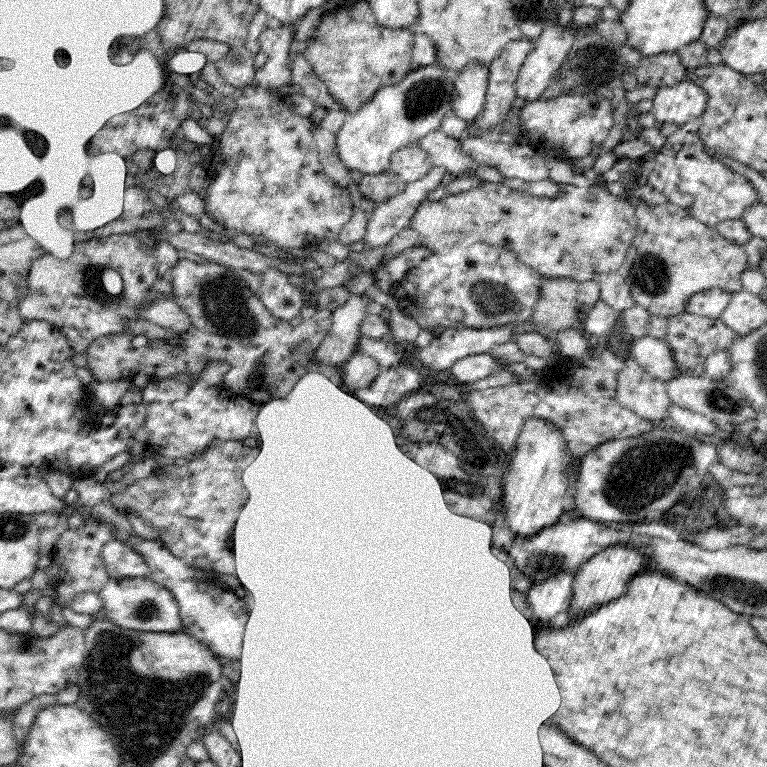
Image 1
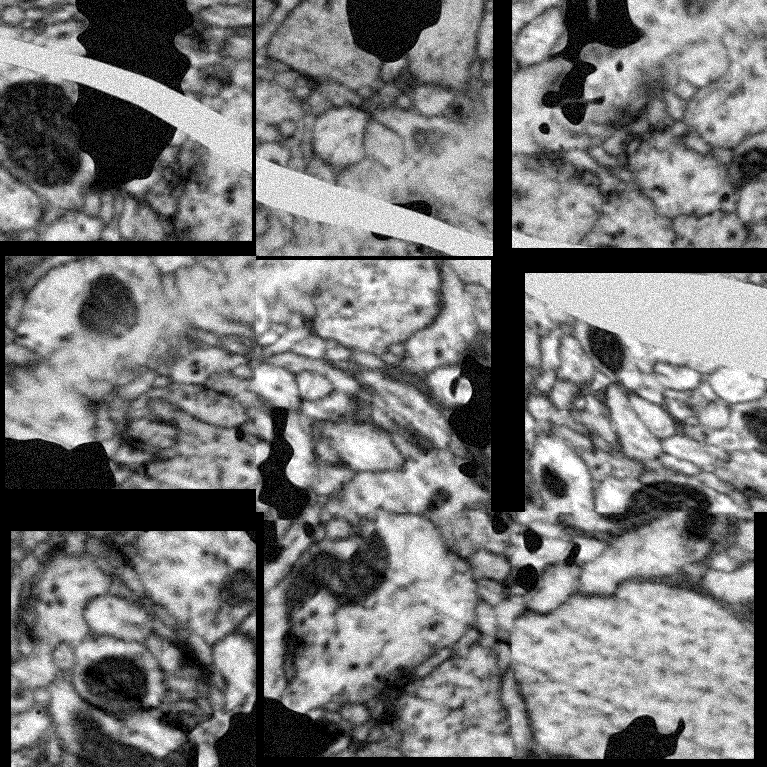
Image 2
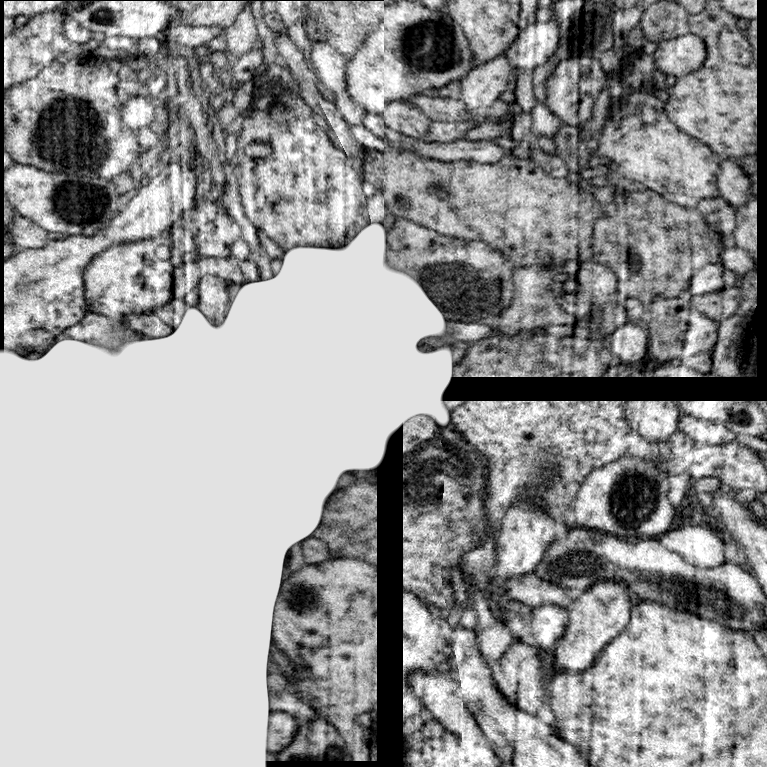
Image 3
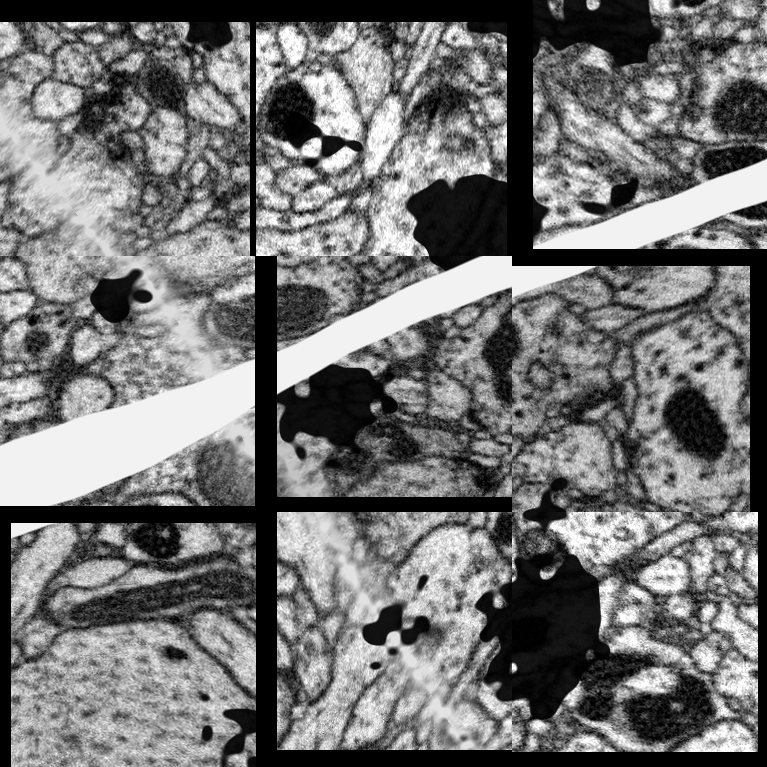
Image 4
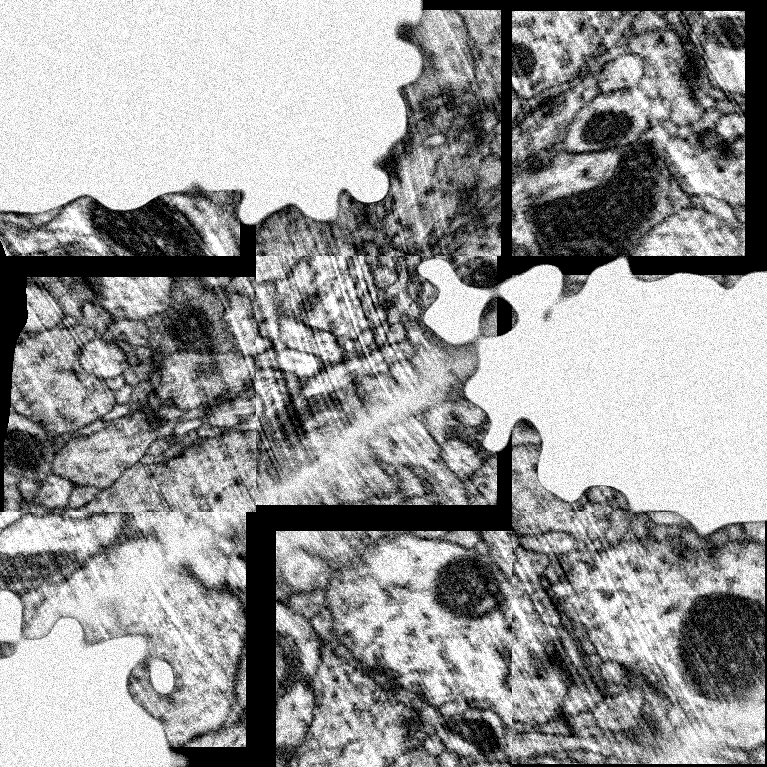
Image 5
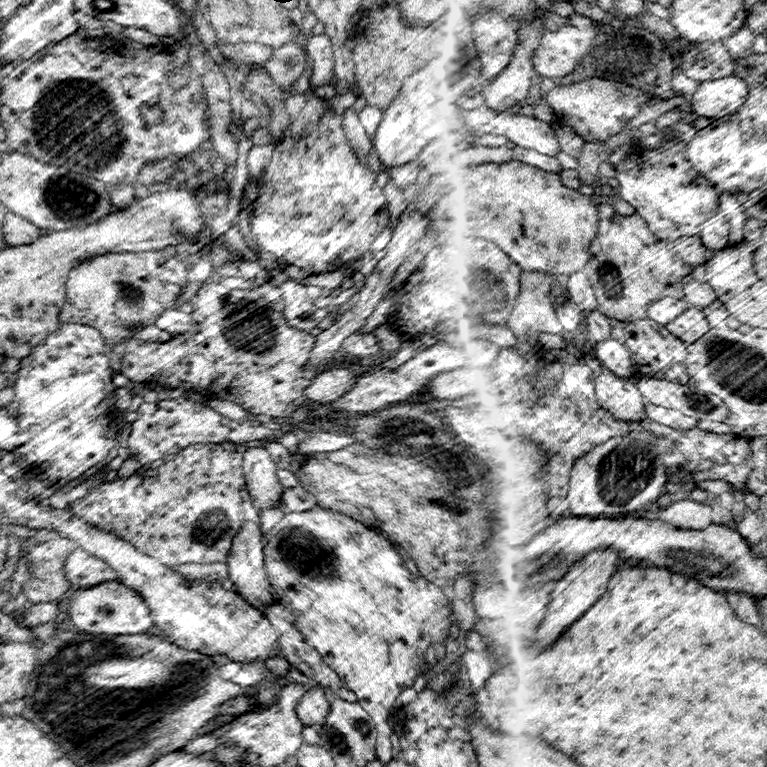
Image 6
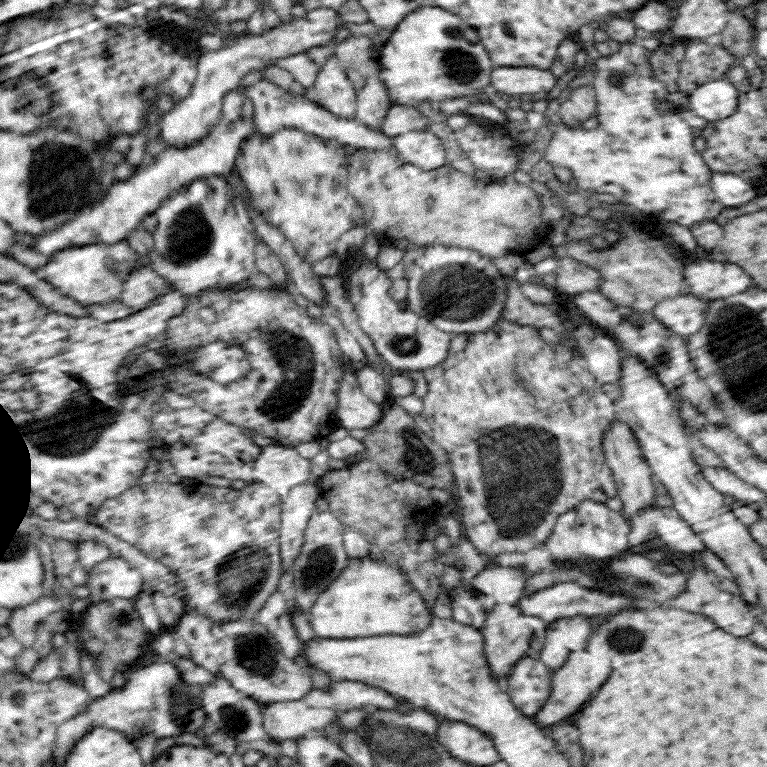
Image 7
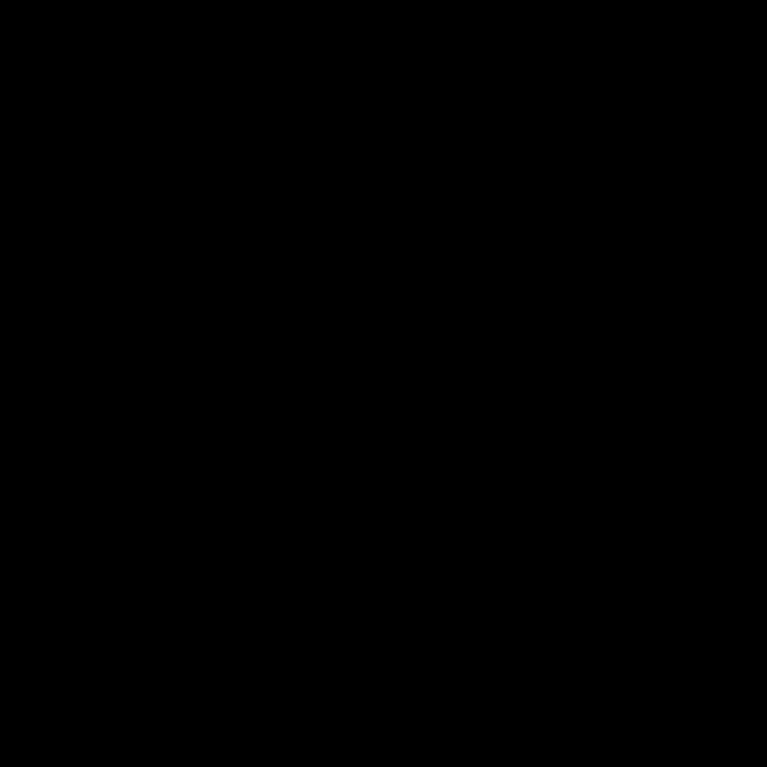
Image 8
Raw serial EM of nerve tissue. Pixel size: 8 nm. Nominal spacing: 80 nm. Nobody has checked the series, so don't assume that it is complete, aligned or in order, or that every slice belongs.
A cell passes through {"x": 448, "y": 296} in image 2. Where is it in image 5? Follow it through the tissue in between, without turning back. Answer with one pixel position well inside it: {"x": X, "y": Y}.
{"x": 298, "y": 337}

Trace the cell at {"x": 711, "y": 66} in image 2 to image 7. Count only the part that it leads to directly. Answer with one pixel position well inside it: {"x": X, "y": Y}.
{"x": 714, "y": 101}

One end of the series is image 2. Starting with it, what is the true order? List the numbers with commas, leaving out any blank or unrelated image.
2, 5, 1, 6, 3, 4, 7

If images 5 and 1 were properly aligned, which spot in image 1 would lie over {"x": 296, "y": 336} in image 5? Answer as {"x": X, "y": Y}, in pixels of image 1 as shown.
{"x": 498, "y": 332}

